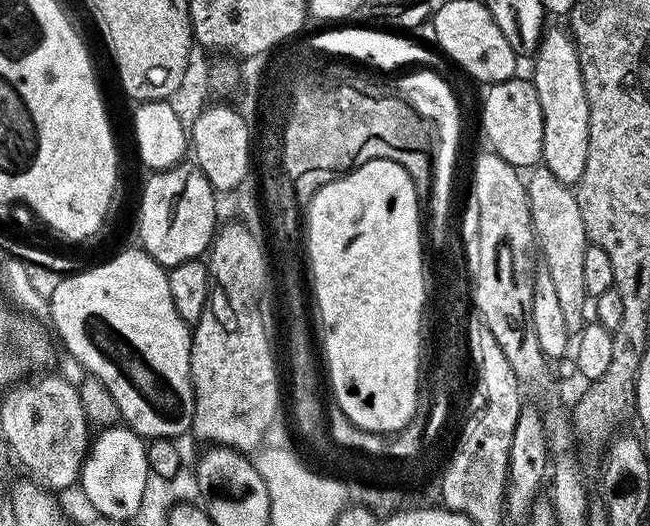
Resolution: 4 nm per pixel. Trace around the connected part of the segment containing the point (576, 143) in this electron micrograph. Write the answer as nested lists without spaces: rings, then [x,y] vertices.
[[[549,27],[540,42],[534,63],[536,69],[532,72],[530,83],[538,90],[538,102],[542,102],[542,122],[545,123],[542,164],[563,184],[575,186],[586,170],[590,126],[590,106],[582,78],[580,52],[575,40],[565,29],[563,32],[560,28]]]

